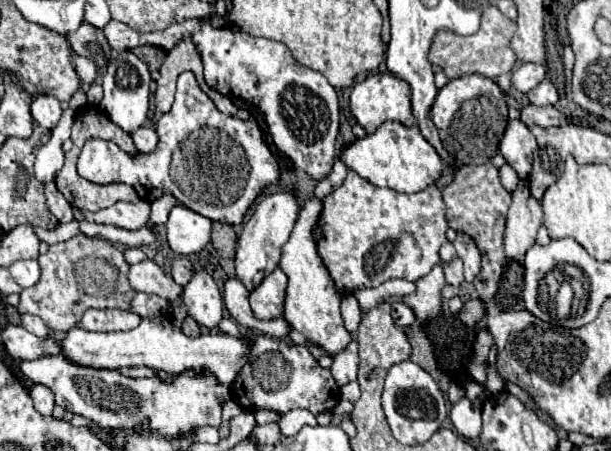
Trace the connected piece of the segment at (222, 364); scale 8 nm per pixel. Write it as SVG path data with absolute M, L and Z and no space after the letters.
M157 317L157 319L143 319L141 325L137 329L125 331L125 333L91 333L85 331L81 327L73 327L71 331L67 331L67 337L61 341L63 345L63 355L69 357L71 361L79 363L79 365L87 365L87 367L97 367L97 369L119 369L119 367L151 367L151 369L163 369L169 375L181 375L189 369L193 371L203 371L213 375L221 385L231 385L237 371L241 369L241 365L245 365L247 355L249 355L249 343L245 339L235 339L223 333L209 333L209 335L201 335L197 339L191 339L187 335L183 335L183 331L175 325L171 325L167 319Z

